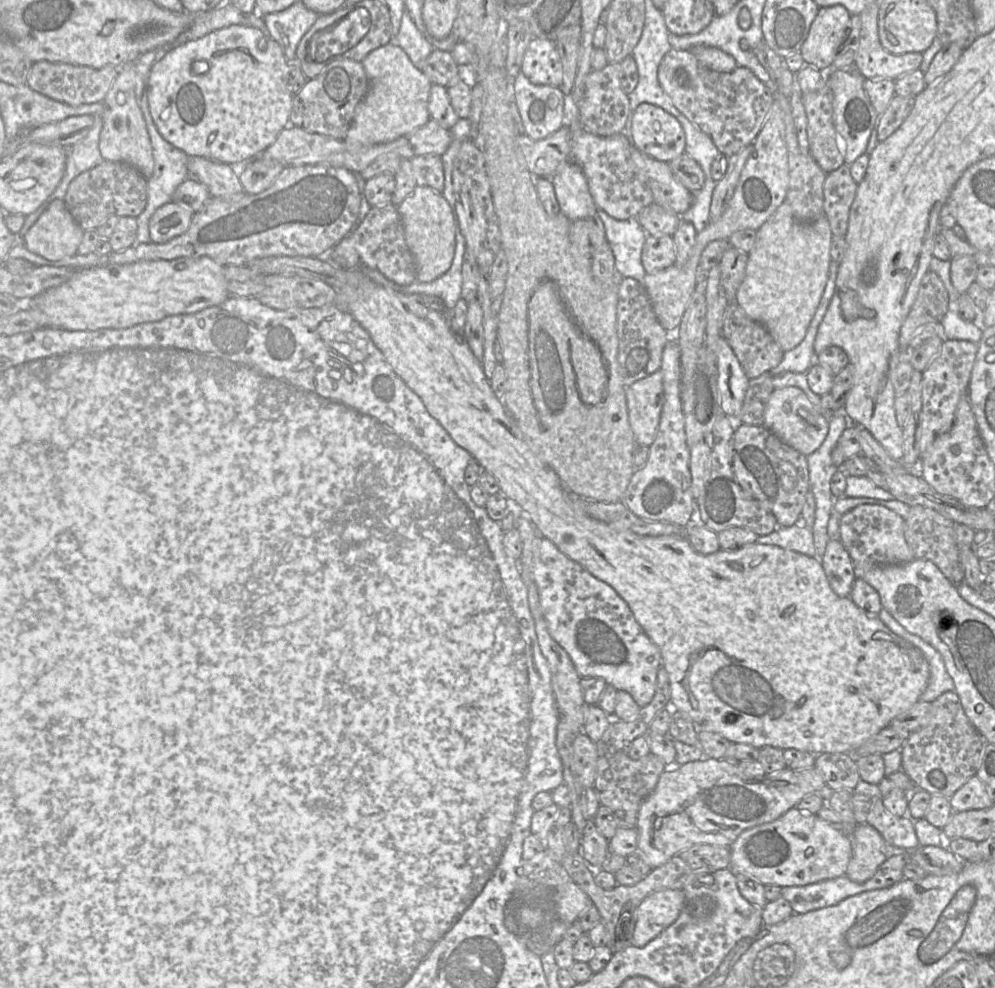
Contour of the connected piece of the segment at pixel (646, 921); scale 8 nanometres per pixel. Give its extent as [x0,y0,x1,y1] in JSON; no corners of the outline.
[631,889,684,947]

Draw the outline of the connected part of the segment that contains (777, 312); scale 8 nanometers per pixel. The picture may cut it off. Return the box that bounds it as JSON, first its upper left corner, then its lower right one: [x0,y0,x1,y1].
[735,201,832,352]

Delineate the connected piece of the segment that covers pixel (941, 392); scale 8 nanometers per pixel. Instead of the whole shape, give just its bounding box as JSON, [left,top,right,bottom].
[919,339,978,457]

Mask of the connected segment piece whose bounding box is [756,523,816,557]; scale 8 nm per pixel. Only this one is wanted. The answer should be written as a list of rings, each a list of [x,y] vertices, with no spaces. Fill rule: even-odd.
[[[802,523],[790,527],[778,526],[771,534],[758,536],[756,543],[776,545],[811,557],[816,555],[812,529]]]

